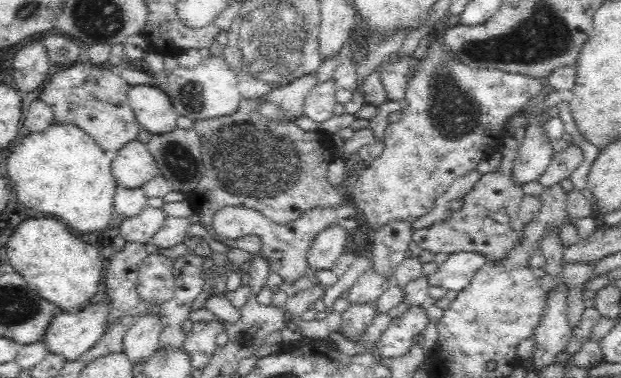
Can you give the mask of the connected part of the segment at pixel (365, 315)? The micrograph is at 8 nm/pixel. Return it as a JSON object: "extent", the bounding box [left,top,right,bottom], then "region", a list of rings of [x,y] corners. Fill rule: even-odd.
{"extent":[340,301,378,340],"region":[[[375,301],[350,303],[347,309],[341,313],[340,328],[345,333],[344,337],[349,340],[358,340],[377,314],[378,307],[376,307]]]}

